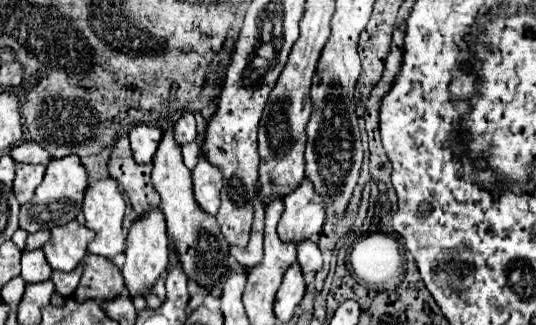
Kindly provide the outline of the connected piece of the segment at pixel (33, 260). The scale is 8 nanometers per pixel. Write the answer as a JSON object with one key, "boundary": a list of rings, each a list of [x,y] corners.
{"boundary":[[[25,250],[21,256],[21,278],[27,284],[37,284],[45,282],[51,278],[51,266],[47,264],[45,256],[41,250]]]}

